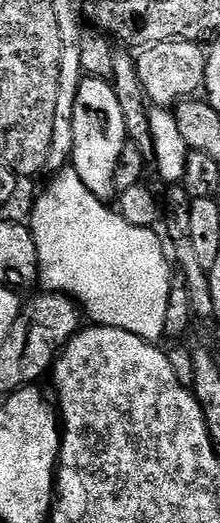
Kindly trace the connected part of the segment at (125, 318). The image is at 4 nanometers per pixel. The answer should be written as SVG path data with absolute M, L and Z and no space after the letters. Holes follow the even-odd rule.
M68 166L66 168L58 169L58 171L56 171L54 173L54 175L52 175L52 176L55 176L55 177L53 177L52 180L48 182L47 189L45 189L44 192L40 194L39 201L37 201L35 204L35 213L32 214L31 220L29 219L29 227L31 229L31 233L33 234L33 238L35 239L35 245L37 246L37 254L39 255L39 284L42 285L42 287L44 289L46 289L46 291L62 292L63 295L70 296L70 297L74 298L76 301L78 301L78 303L81 305L82 311L85 313L86 319L87 319L87 316L89 319L91 319L88 321L90 321L90 323L92 325L102 326L105 328L117 327L117 328L120 328L121 330L129 330L129 334L137 334L139 337L141 337L142 340L150 340L152 342L159 342L159 339L161 339L161 338L164 339L164 336L165 336L165 310L169 306L169 290L171 289L171 281L173 279L173 268L172 268L172 272L171 272L170 266L167 265L167 256L165 253L163 253L164 241L161 239L161 236L160 236L161 241L159 241L159 236L157 234L158 231L152 230L150 228L142 228L141 226L133 226L130 224L130 222L125 222L125 218L123 216L120 216L118 211L111 209L111 212L110 212L110 210L107 209L110 207L108 207L108 205L106 203L104 203L104 201L98 200L98 198L96 196L94 196L93 194L89 194L89 189L87 189L85 187L85 182L81 182L81 178L77 178L77 170L75 168ZM122 288L124 288L124 290L127 291L127 301L125 301L124 304L121 305L120 308L117 309L115 313L111 313L111 307L113 307L115 304L115 292L121 291Z

